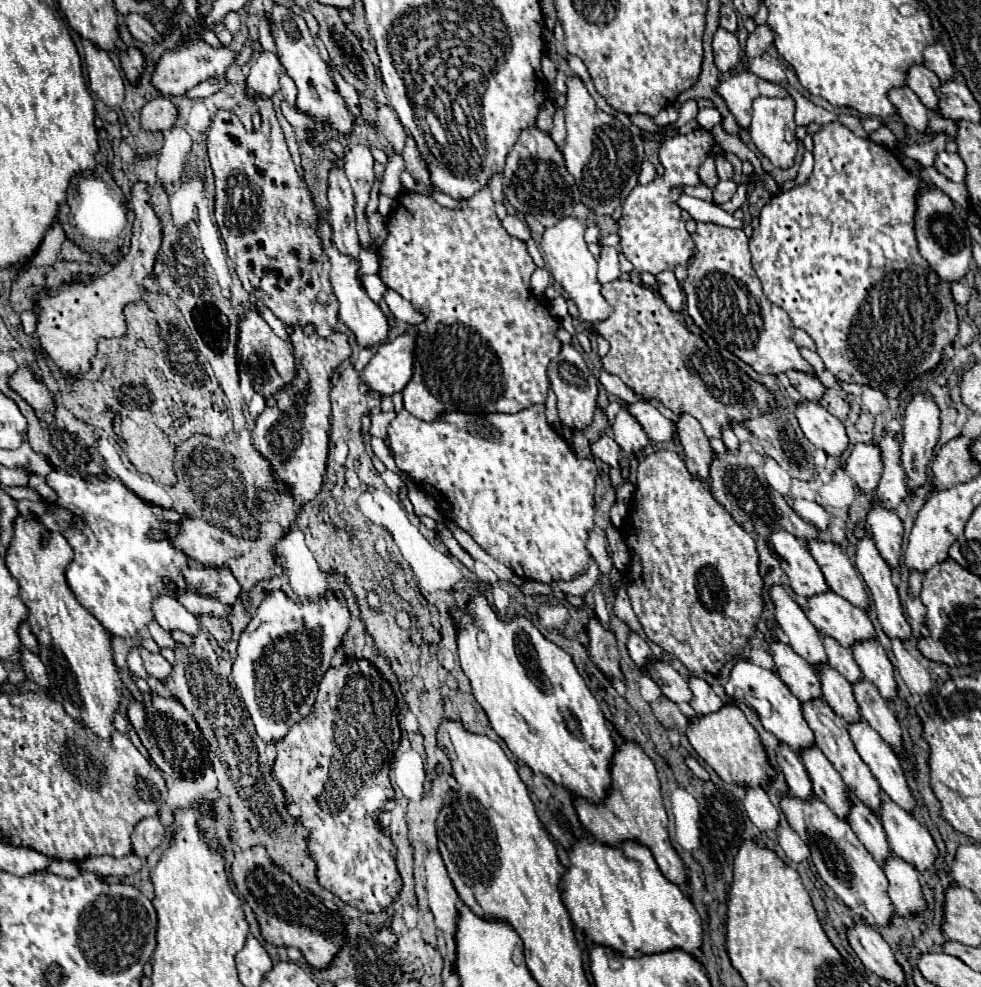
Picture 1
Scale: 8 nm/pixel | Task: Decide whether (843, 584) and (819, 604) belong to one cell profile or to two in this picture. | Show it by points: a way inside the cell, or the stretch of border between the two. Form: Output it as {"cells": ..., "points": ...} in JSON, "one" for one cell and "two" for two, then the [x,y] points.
{"cells":"two","points":[[830,590],[836,593],[836,595],[840,595],[842,599],[850,601],[852,605],[867,612]]}

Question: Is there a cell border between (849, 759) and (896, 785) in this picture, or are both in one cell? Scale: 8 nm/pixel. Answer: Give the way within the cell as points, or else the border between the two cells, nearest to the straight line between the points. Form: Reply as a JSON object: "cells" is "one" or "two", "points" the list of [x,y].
{"cells":"two","points":[[849,724],[848,731],[856,751],[862,758],[862,761],[870,767],[870,771],[876,777],[884,795]]}

